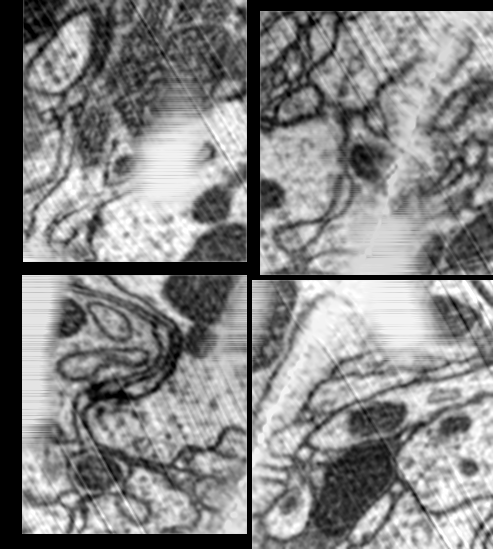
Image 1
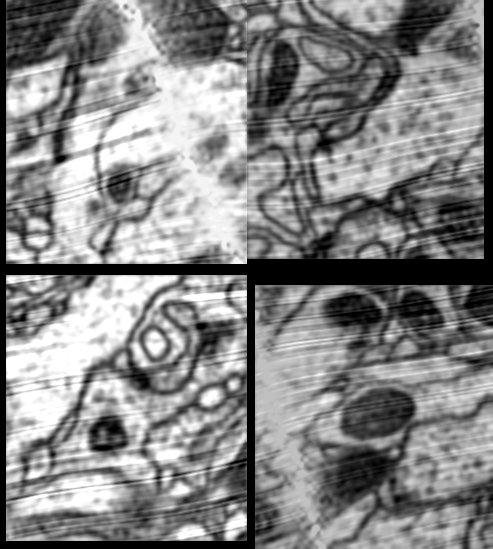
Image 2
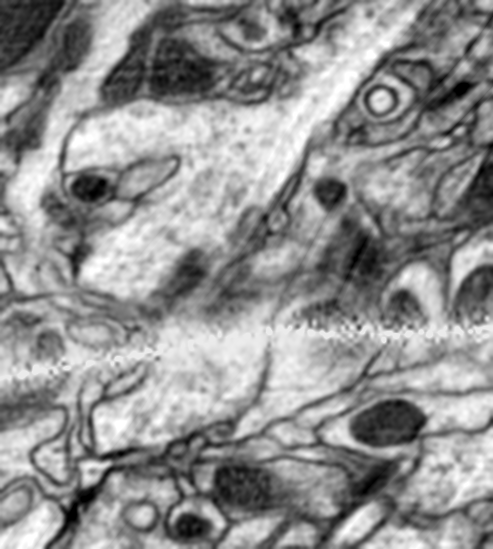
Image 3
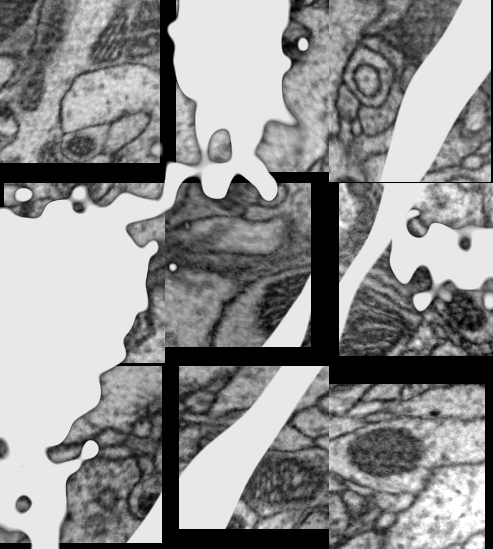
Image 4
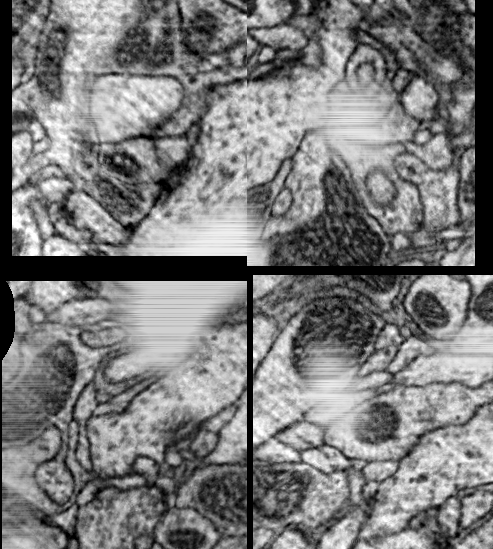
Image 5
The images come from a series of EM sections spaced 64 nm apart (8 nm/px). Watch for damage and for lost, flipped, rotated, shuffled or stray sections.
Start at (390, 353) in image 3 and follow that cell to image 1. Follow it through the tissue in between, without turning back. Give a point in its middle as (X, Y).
(365, 364)

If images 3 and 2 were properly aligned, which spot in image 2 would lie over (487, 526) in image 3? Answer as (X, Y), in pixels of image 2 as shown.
(471, 513)

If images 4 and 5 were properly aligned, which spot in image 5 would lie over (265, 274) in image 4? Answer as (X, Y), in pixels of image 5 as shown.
(301, 298)

